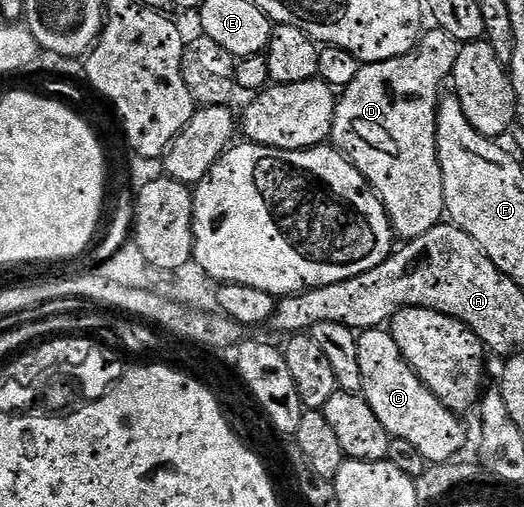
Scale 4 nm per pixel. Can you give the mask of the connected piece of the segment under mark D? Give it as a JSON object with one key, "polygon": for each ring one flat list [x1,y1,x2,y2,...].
{"polygon":[[437,26,431,29,430,33,427,31,419,39,413,52,384,62,362,64,354,81,344,88,334,106,333,143,366,177,367,185,374,189,374,193,386,207,391,228,402,238,413,238,432,230,443,219,446,210,436,146,438,101,443,91,442,83,451,79,460,44,444,29]]}

